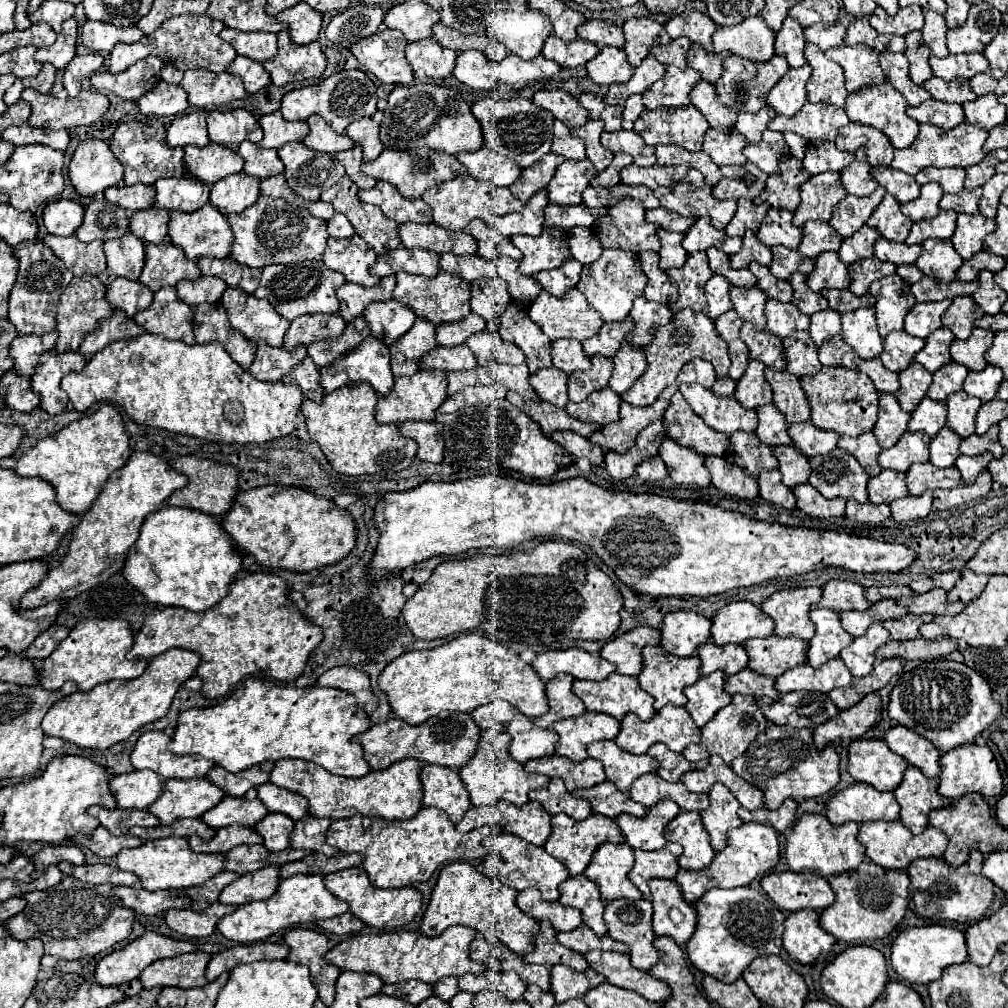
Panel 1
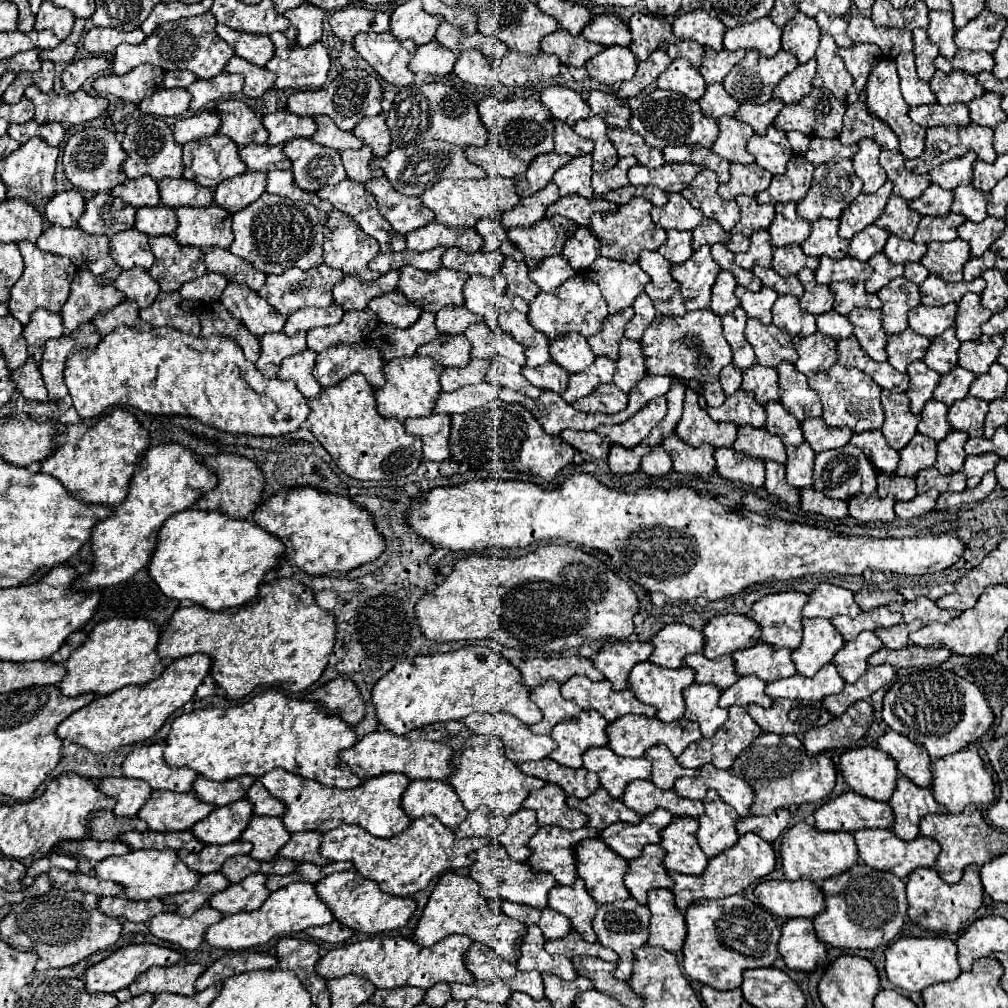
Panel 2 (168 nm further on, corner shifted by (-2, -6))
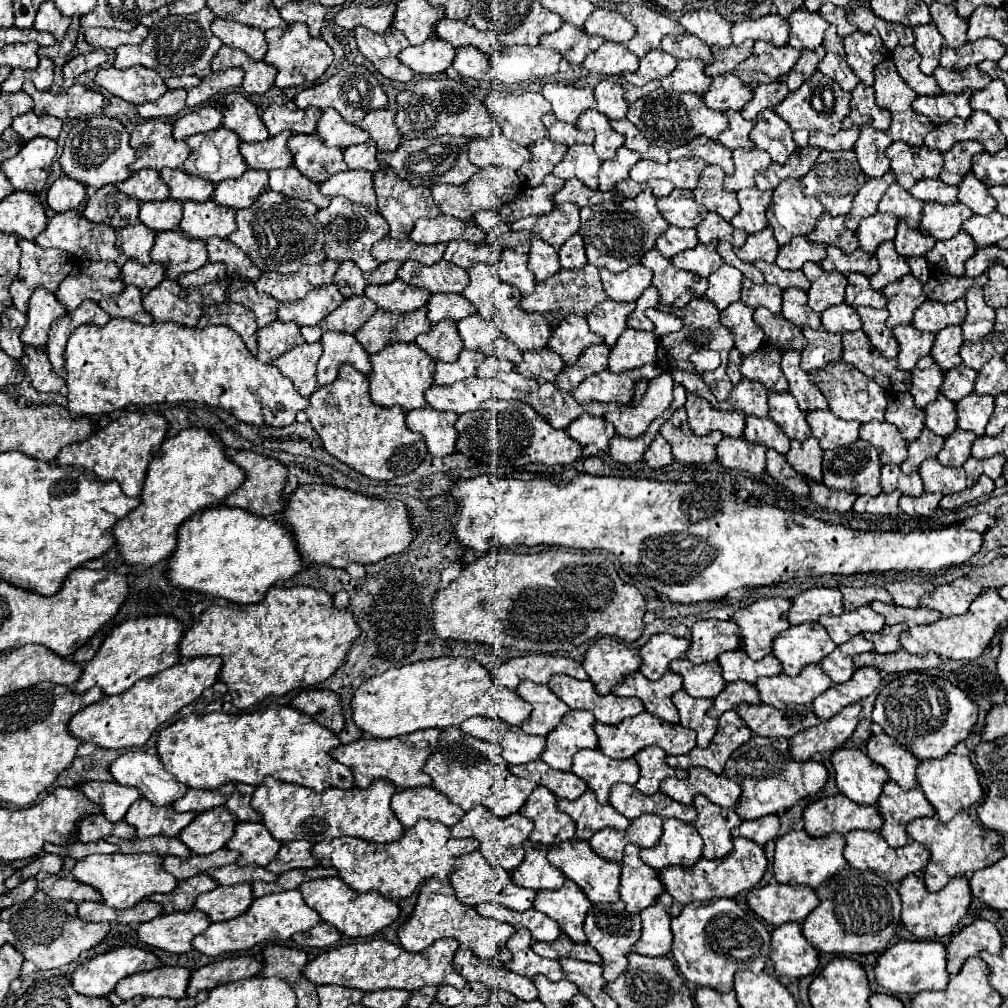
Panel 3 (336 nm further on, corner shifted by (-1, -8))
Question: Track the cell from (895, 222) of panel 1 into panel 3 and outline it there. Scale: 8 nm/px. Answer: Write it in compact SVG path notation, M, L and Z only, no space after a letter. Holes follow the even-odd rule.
M892 184L892 186L886 190L886 194L882 196L882 200L880 200L880 204L878 204L878 212L882 212L882 214L890 212L890 214L894 214L896 218L906 220L906 224L908 224L910 228L914 228L914 226L918 228L920 216L922 216L922 206L924 206L924 204L918 202L918 200L914 200L910 192L902 190L898 184Z

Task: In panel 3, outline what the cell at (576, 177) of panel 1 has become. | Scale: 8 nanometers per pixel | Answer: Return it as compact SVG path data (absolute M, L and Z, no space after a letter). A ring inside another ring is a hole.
M576 144L568 150L566 158L552 170L554 176L562 178L562 180L570 180L570 178L578 178L582 184L586 184L588 188L596 190L598 182L598 168L600 168L600 160L594 152L592 146L586 144Z

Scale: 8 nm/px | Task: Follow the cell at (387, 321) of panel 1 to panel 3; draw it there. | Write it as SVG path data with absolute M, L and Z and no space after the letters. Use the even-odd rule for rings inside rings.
M396 278L390 284L384 286L368 286L364 292L380 310L384 312L400 312L410 314L418 308L426 306L430 300L430 294L426 290L418 290Z

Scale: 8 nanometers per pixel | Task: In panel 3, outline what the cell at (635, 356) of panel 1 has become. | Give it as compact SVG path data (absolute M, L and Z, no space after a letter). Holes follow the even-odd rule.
M626 330L622 338L618 338L616 346L610 352L610 364L608 370L614 374L622 374L628 370L642 368L644 364L654 362L658 338L650 332L638 332L638 330Z

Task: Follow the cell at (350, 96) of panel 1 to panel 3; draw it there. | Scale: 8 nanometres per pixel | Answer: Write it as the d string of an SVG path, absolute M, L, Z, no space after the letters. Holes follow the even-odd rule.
M348 66L348 68L340 70L340 72L336 72L330 80L326 80L326 82L322 82L322 84L316 84L316 86L312 86L312 88L306 88L306 90L298 92L296 98L294 98L294 104L296 104L298 108L308 108L308 106L314 106L314 108L320 108L320 110L324 110L324 108L328 108L328 106L330 106L330 108L336 108L336 110L340 112L340 116L342 116L346 122L356 124L356 126L362 122L362 118L364 118L370 110L384 108L386 102L388 102L388 98L386 98L386 94L384 94L380 82L378 82L378 80L374 78L374 74L372 74L368 68L364 68L364 66Z

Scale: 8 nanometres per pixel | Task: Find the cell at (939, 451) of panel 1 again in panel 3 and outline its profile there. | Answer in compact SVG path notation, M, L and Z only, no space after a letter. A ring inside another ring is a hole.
M954 430L944 442L944 448L938 454L938 462L942 466L960 468L970 458L970 446L976 438L978 438L976 434L970 434L964 430Z

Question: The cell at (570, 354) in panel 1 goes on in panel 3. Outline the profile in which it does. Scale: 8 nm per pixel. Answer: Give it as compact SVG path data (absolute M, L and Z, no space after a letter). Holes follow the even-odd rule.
M568 314L566 320L552 330L548 348L558 352L566 366L574 366L586 348L600 342L602 338L598 338L596 334L590 334L584 318L578 318L576 314Z

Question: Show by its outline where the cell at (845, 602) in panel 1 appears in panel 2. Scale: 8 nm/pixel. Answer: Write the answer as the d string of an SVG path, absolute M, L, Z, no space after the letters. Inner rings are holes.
M835 584L815 586L807 604L803 606L805 618L833 618L837 614L857 616L859 612L859 606L853 602L853 592Z

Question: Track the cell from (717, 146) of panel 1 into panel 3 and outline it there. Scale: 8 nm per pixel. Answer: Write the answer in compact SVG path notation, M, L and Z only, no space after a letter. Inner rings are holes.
M730 110L726 116L728 116L728 128L718 136L718 142L724 144L730 150L752 148L754 144L750 142L748 134L754 128L754 124L752 122L746 122L742 118L742 114L740 112L734 112L734 110Z

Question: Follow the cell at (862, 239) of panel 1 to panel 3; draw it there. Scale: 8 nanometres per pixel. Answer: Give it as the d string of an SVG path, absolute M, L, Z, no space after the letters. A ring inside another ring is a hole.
M876 212L874 216L864 218L860 222L860 228L858 228L858 234L856 234L860 250L868 252L868 254L874 254L876 248L882 242L894 238L896 224L898 224L898 220L892 214L878 214Z

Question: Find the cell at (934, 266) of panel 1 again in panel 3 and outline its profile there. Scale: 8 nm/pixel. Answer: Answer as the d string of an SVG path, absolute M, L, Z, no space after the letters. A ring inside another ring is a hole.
M958 232L950 240L938 240L932 250L926 252L928 266L934 274L962 276L964 264L976 254L974 240L966 232Z

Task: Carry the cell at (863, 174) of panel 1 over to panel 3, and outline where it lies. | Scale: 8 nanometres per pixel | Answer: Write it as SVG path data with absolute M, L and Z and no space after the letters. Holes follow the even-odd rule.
M868 126L862 128L860 138L854 144L854 152L862 172L868 178L882 178L884 174L890 172L890 162L884 154L884 150L890 144L892 144L890 134L878 134L876 130L870 130Z

